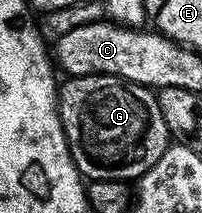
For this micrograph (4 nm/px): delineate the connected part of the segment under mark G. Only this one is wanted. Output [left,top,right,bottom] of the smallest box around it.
[58,74,172,182]

